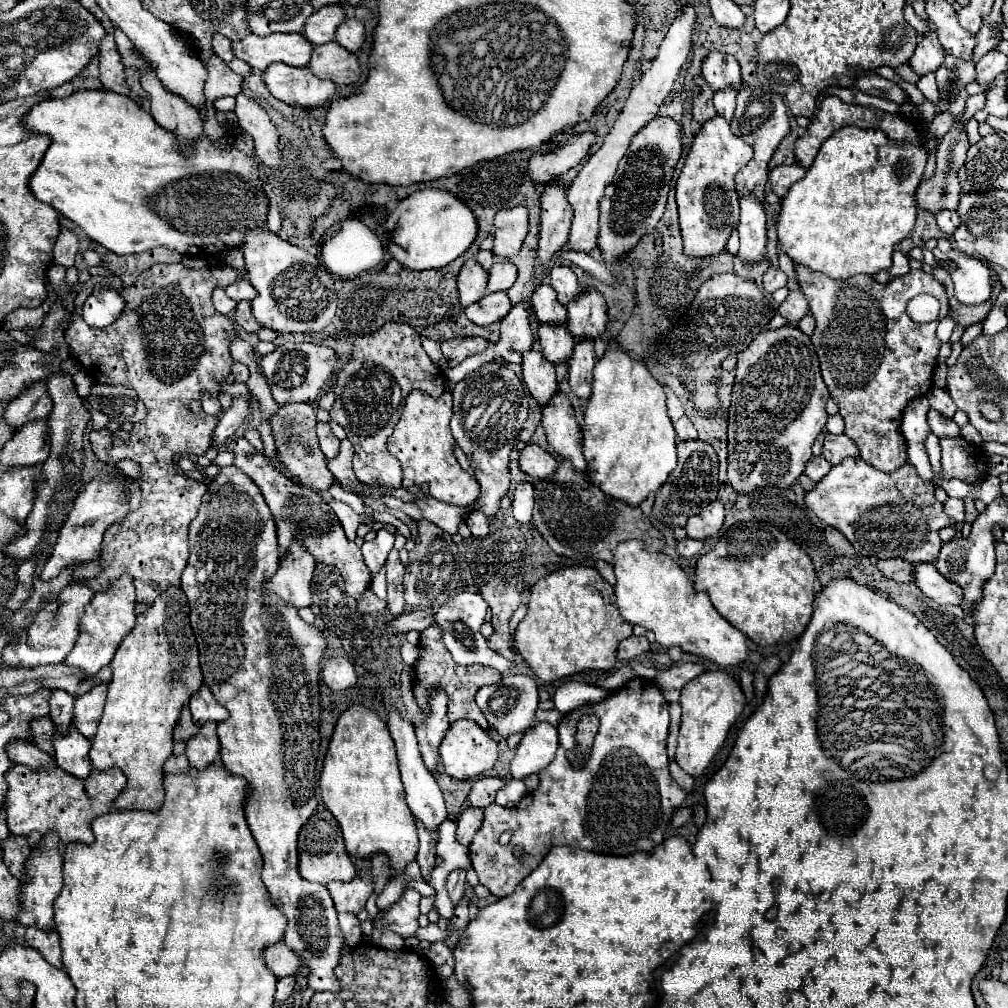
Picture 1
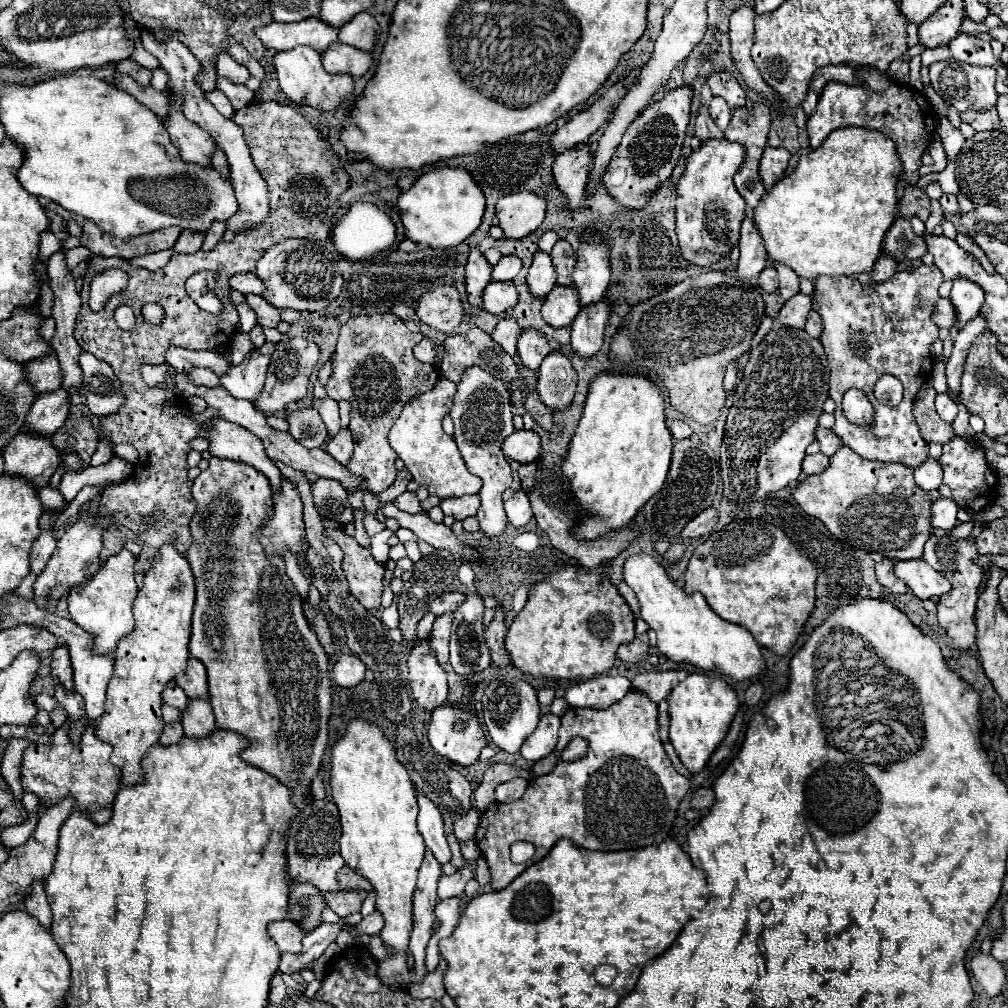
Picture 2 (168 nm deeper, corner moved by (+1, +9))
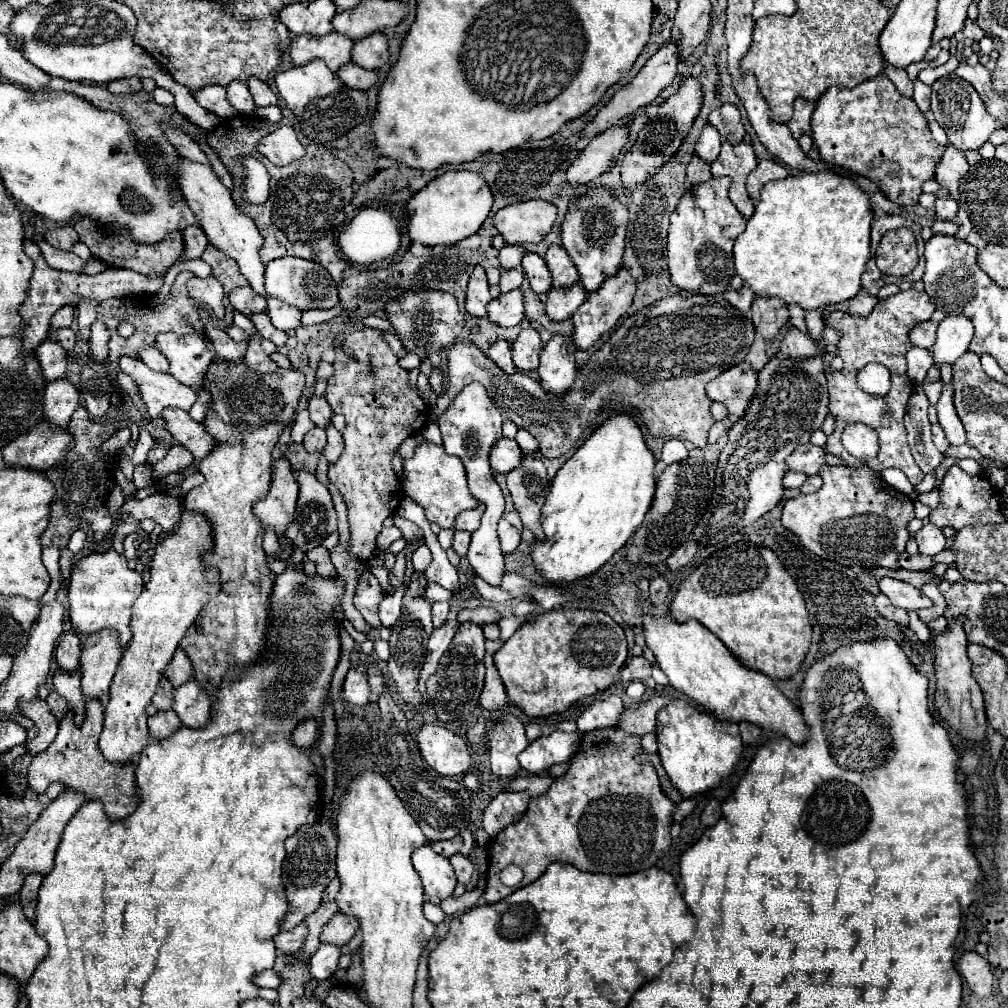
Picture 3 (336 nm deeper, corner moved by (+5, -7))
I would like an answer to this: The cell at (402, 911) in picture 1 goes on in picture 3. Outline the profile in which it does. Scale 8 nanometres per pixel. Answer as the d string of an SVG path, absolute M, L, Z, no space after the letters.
M322 944L308 962L310 976L318 982L332 978L332 972L336 972L338 966L338 956L340 956L340 948L336 948L334 944Z

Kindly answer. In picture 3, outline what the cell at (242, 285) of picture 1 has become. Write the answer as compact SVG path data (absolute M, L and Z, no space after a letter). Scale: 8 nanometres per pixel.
M250 286L246 288L234 288L230 294L230 304L234 310L250 316L250 314L256 314L256 312L266 312L268 304L266 304L266 298L256 294Z

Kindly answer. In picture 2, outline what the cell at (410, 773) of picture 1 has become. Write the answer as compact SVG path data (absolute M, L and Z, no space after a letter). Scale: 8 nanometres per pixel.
M416 790L418 800L418 830L424 838L424 844L432 850L436 860L440 864L450 862L450 848L442 830L442 816L440 810L436 810L436 804L424 796L424 792Z

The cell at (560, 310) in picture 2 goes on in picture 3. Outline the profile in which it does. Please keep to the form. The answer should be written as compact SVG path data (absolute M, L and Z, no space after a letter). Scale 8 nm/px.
M580 282L572 284L570 288L552 288L548 292L546 312L552 320L566 320L580 304L584 304L586 296L588 294Z

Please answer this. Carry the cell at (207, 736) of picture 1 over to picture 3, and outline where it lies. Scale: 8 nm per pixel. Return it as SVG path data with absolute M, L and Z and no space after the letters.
M192 676L188 682L178 686L174 690L174 712L182 720L184 726L200 728L210 718L210 706L212 698L206 694L206 690L196 684L198 680Z

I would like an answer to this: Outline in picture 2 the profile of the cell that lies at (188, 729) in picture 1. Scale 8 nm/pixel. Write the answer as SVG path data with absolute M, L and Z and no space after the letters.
M176 682L168 684L168 688L164 688L162 698L164 698L164 704L168 704L180 712L184 712L188 708L188 702L190 702L188 696L184 694L184 690L180 686L176 686Z

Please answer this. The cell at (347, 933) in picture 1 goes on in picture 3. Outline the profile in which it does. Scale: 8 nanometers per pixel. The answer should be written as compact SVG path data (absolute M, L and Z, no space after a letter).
M264 970L264 972L260 972L260 974L256 974L252 978L252 984L256 988L278 988L280 978L278 978L278 974L274 970Z

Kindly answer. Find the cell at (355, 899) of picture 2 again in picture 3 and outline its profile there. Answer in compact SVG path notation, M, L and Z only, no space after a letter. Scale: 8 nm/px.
M334 914L328 924L322 928L322 942L336 944L336 946L346 946L352 936L356 934L360 924L356 924L356 918L344 916L344 914Z

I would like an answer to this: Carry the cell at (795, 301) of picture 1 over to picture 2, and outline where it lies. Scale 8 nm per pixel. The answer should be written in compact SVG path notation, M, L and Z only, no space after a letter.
M798 292L796 296L792 296L780 310L778 314L778 320L784 324L784 326L790 326L790 328L804 328L804 320L808 318L808 312L812 310L812 302L810 302L810 296Z

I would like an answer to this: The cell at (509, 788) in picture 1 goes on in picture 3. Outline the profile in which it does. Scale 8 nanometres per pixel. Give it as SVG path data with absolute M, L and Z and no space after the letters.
M502 792L502 794L498 794L484 810L482 826L488 832L488 836L494 838L506 826L520 820L524 816L524 812L528 810L528 802L530 802L530 796L526 792Z

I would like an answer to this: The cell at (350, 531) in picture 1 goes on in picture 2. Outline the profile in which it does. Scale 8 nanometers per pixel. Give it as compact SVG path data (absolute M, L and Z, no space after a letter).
M318 478L312 484L312 494L322 518L332 518L340 524L348 524L354 520L354 510L348 502L348 492L342 488L342 484L336 484L336 480Z

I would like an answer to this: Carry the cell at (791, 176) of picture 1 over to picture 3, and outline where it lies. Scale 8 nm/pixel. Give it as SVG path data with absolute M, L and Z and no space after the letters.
M760 160L758 166L748 174L748 180L746 180L746 190L748 190L748 196L758 202L760 198L760 188L766 184L766 182L772 182L772 180L782 180L790 174L790 170L774 160Z

